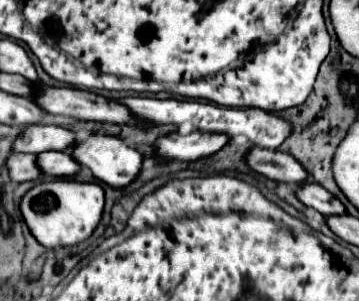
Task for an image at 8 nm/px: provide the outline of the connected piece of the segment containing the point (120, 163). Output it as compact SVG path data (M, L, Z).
M94 134L72 148L76 162L90 168L92 174L112 188L126 188L138 180L144 158L138 150L126 146L120 138Z

